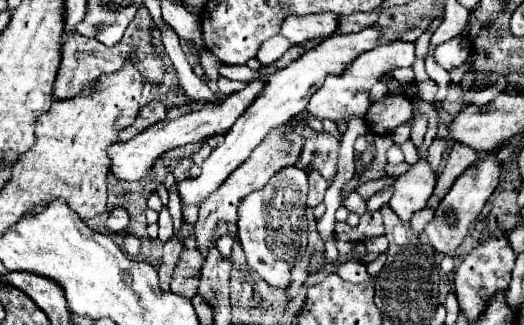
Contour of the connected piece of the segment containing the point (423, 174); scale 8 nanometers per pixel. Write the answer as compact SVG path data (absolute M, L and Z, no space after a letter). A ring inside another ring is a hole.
M419 157L415 165L393 181L395 195L389 201L389 207L399 215L401 221L409 221L411 215L425 207L427 199L433 193L437 175L431 169L427 157Z

